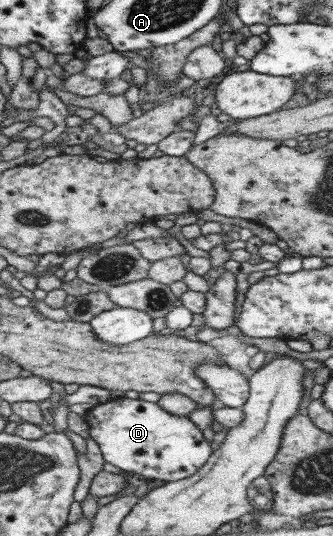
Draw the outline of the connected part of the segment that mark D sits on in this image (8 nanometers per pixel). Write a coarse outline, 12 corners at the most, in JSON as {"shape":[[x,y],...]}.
{"shape":[[116,398],[86,415],[105,462],[192,476],[212,447],[189,417]]}

